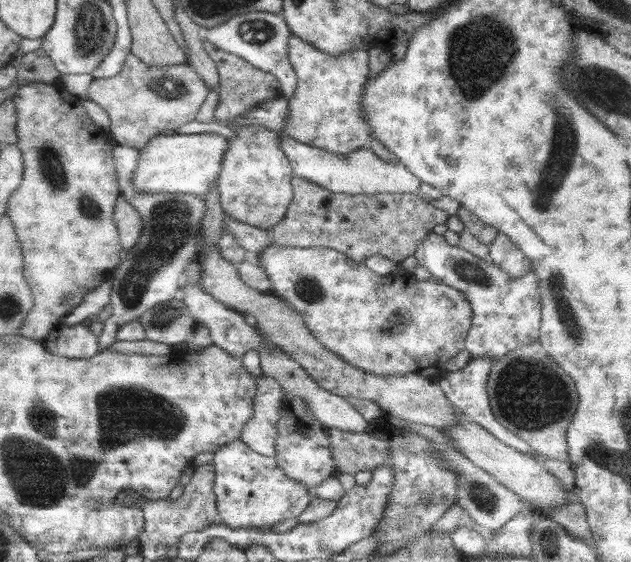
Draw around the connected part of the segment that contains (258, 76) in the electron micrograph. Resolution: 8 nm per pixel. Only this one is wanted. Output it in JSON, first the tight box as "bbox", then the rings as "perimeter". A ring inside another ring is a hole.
{"bbox":[201,38,281,123],"perimeter":[[[206,38],[201,40],[204,46],[204,50],[209,54],[209,57],[213,60],[215,67],[218,69],[219,79],[221,84],[218,88],[218,97],[220,98],[217,107],[214,111],[214,119],[227,123],[241,116],[247,116],[257,104],[261,104],[268,98],[281,97],[281,84],[273,74],[260,70],[249,64],[243,58],[235,57],[233,54],[227,53],[227,51],[220,50],[217,47],[213,47]]]}

